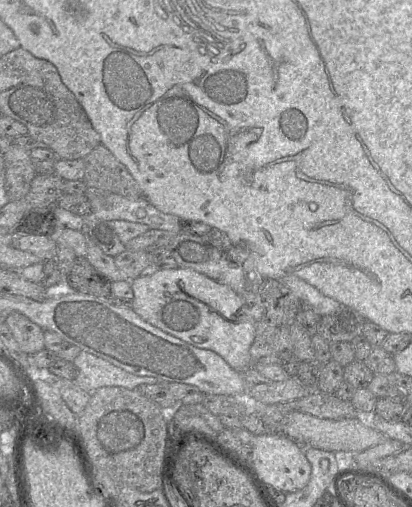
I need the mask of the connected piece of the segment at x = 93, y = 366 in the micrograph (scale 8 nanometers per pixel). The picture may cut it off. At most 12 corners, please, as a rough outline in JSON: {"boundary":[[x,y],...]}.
{"boundary":[[86,351],[74,359],[74,383],[134,390],[154,377],[131,374]]}

